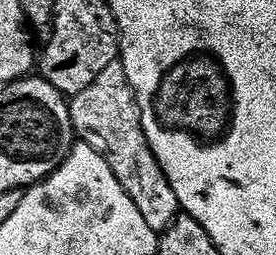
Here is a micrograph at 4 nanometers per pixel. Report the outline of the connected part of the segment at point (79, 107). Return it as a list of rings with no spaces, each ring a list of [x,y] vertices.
[[[121,60],[108,63],[108,67],[96,75],[96,83],[92,83],[92,87],[84,87],[84,91],[80,91],[69,102],[69,107],[77,140],[96,150],[108,167],[112,167],[112,175],[116,175],[120,187],[124,187],[128,199],[136,203],[136,211],[144,215],[144,223],[148,223],[154,233],[165,233],[180,216],[180,206],[176,191],[172,191],[172,183],[168,183],[144,135],[138,101],[128,83],[128,75]]]

